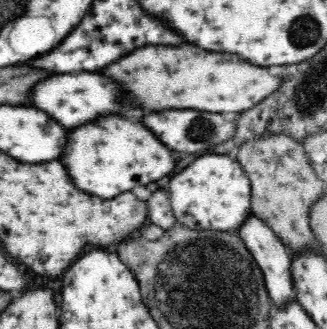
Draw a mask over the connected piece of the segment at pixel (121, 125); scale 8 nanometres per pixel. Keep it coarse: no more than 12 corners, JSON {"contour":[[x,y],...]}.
{"contour":[[119,115],[71,131],[67,167],[101,199],[175,171],[171,149]]}

